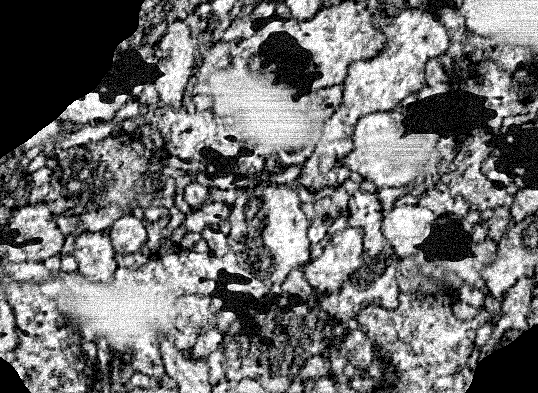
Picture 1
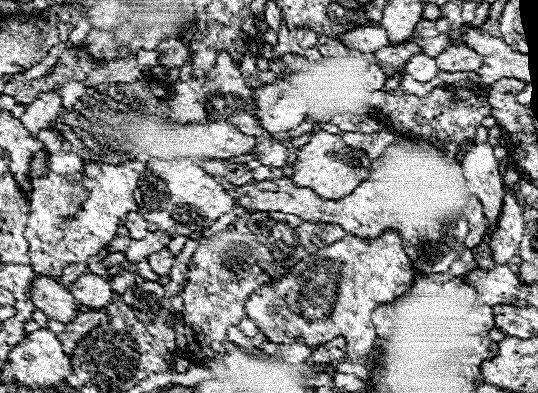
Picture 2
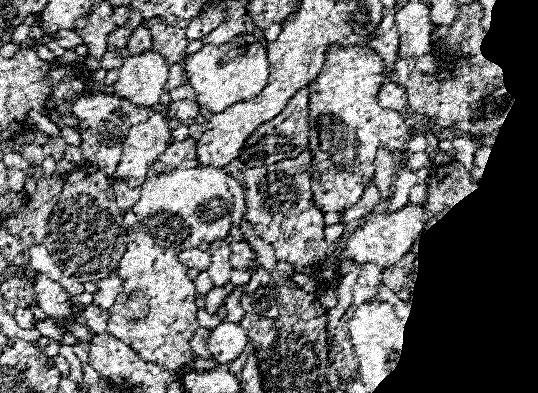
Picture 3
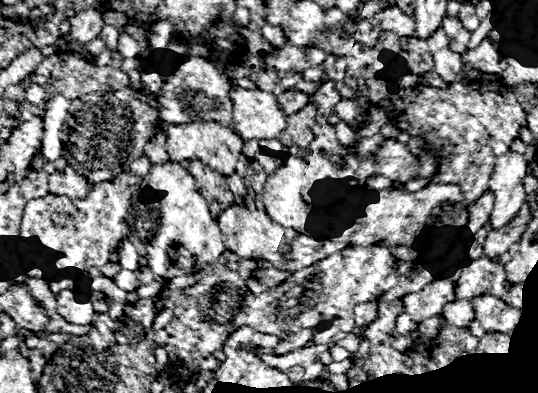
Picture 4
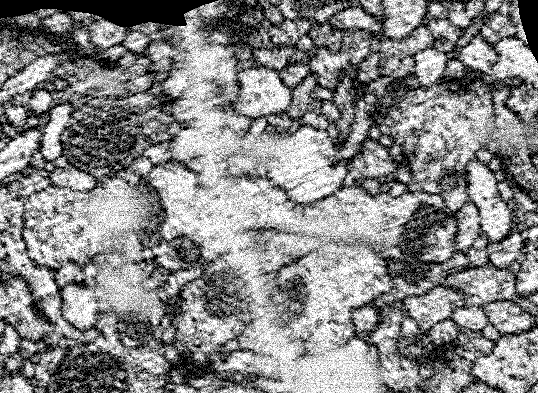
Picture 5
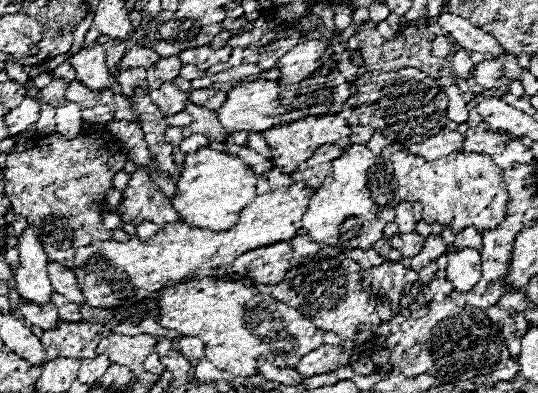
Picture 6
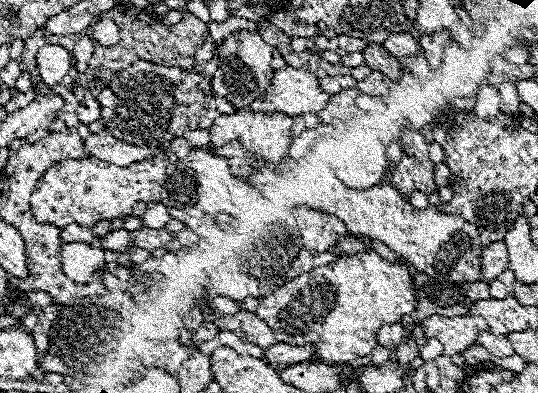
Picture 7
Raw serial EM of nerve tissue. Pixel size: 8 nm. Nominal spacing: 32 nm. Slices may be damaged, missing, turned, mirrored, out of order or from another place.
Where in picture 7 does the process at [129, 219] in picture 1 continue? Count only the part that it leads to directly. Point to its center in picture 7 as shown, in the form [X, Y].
[81, 260]

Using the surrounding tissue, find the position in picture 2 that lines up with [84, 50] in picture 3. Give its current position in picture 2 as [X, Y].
[273, 39]

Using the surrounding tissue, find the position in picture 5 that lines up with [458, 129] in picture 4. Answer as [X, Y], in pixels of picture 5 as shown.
[428, 136]

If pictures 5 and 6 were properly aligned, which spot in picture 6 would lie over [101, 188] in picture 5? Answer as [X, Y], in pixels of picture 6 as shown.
[420, 158]

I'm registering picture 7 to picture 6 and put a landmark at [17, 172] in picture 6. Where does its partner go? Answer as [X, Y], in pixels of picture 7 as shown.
[535, 152]

